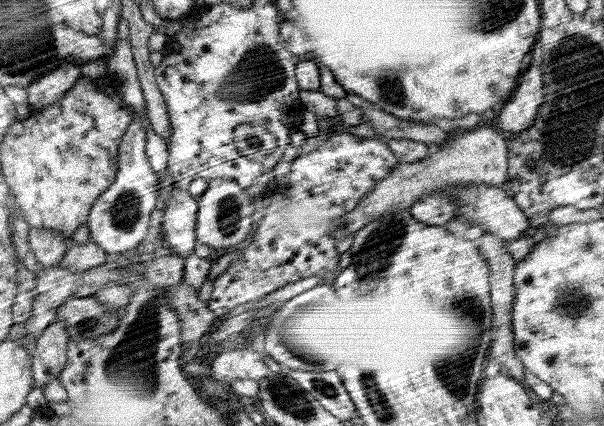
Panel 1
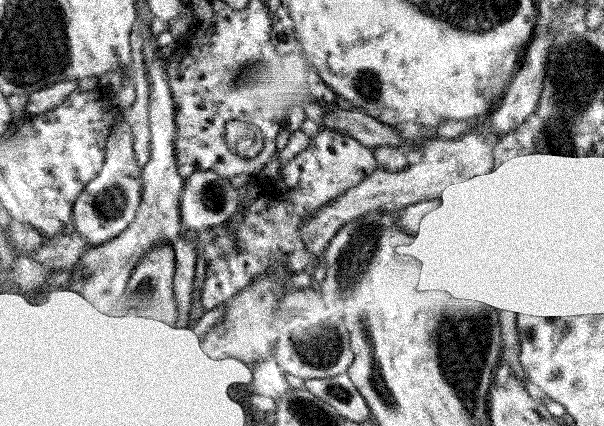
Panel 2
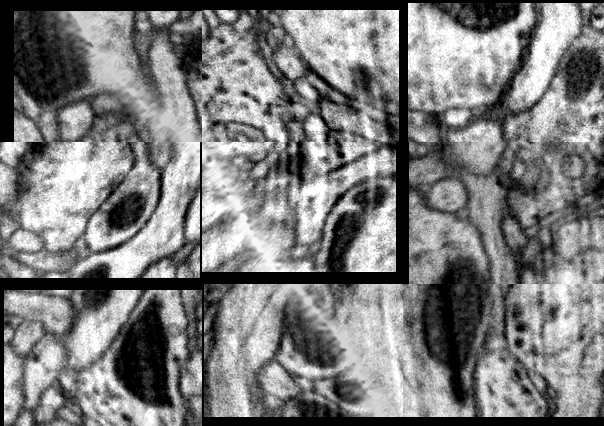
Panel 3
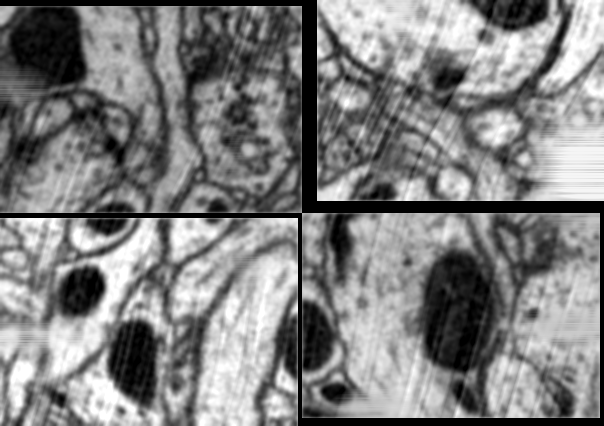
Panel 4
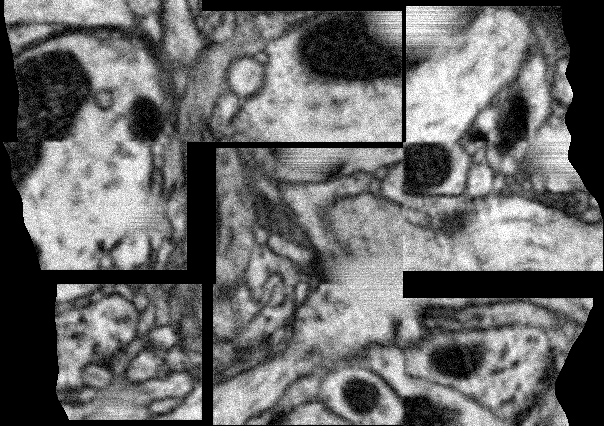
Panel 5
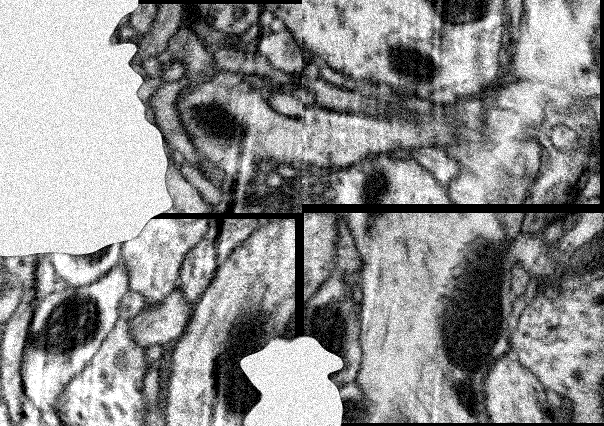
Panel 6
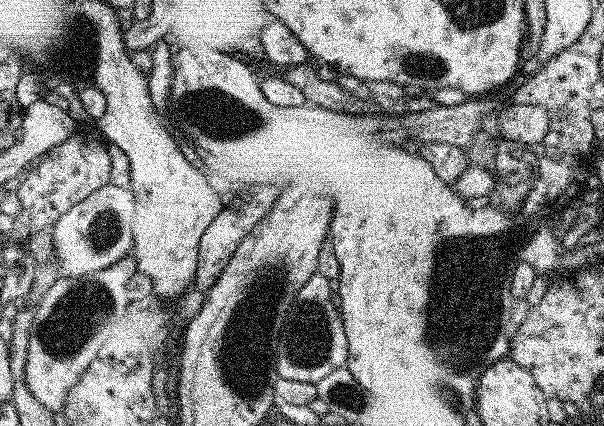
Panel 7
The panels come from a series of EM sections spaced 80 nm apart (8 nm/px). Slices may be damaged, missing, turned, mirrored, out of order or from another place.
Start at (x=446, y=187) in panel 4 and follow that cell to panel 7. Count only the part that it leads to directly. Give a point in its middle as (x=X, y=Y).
(x=475, y=182)

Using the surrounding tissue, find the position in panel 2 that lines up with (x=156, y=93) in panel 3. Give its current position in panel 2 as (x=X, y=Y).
(x=143, y=88)

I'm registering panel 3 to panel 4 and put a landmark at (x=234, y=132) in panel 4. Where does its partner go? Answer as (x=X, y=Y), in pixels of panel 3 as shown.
(x=222, y=120)

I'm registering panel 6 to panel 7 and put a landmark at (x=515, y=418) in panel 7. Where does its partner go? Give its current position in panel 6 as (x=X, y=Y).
(x=517, y=410)

